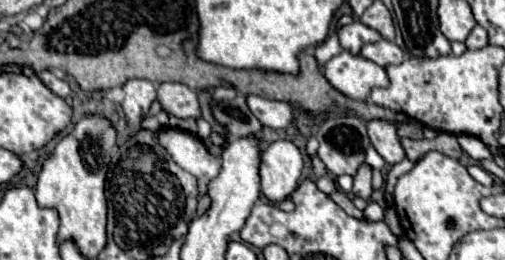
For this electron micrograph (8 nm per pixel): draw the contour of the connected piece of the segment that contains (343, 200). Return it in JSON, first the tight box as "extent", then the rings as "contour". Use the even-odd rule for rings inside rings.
{"extent":[332,189,364,219],"contour":[[[336,189],[334,193],[332,193],[332,201],[336,203],[336,205],[340,205],[348,215],[352,215],[352,217],[358,217],[358,219],[362,219],[364,215],[362,215],[362,211],[360,209],[356,209],[354,205],[352,205],[352,201],[350,201],[350,197],[344,193],[344,191],[340,191],[340,189]]]}

